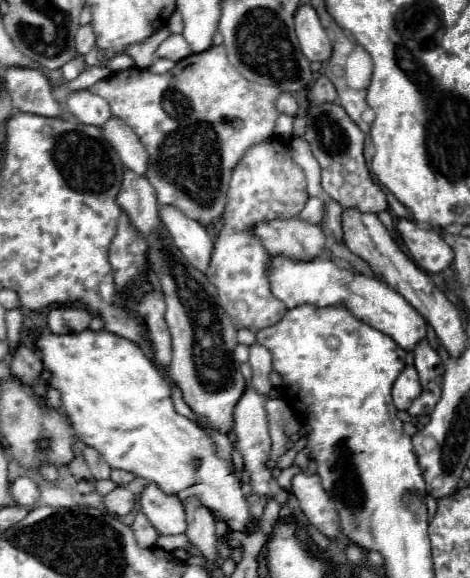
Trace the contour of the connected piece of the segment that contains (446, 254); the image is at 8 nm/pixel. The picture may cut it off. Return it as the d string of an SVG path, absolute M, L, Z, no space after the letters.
M399 219L399 237L403 239L413 261L427 273L439 273L453 263L453 251L441 235L427 229L417 229L413 221Z

